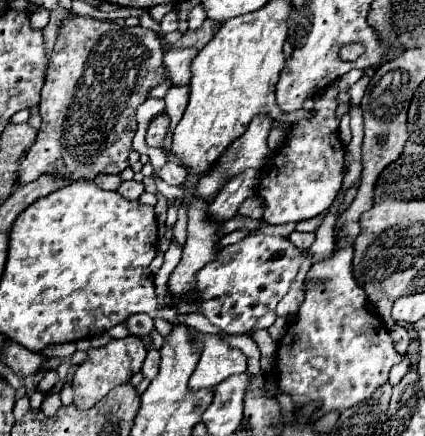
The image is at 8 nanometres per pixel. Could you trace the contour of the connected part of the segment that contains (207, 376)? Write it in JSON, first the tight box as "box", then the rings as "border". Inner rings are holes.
{"box":[188,328,248,390],"border":[[[190,328],[190,334],[202,342],[200,362],[188,382],[190,390],[212,388],[232,374],[246,372],[248,358],[246,354],[242,354],[242,350],[232,348],[218,334],[200,334],[200,332],[196,334],[194,328]]]}

